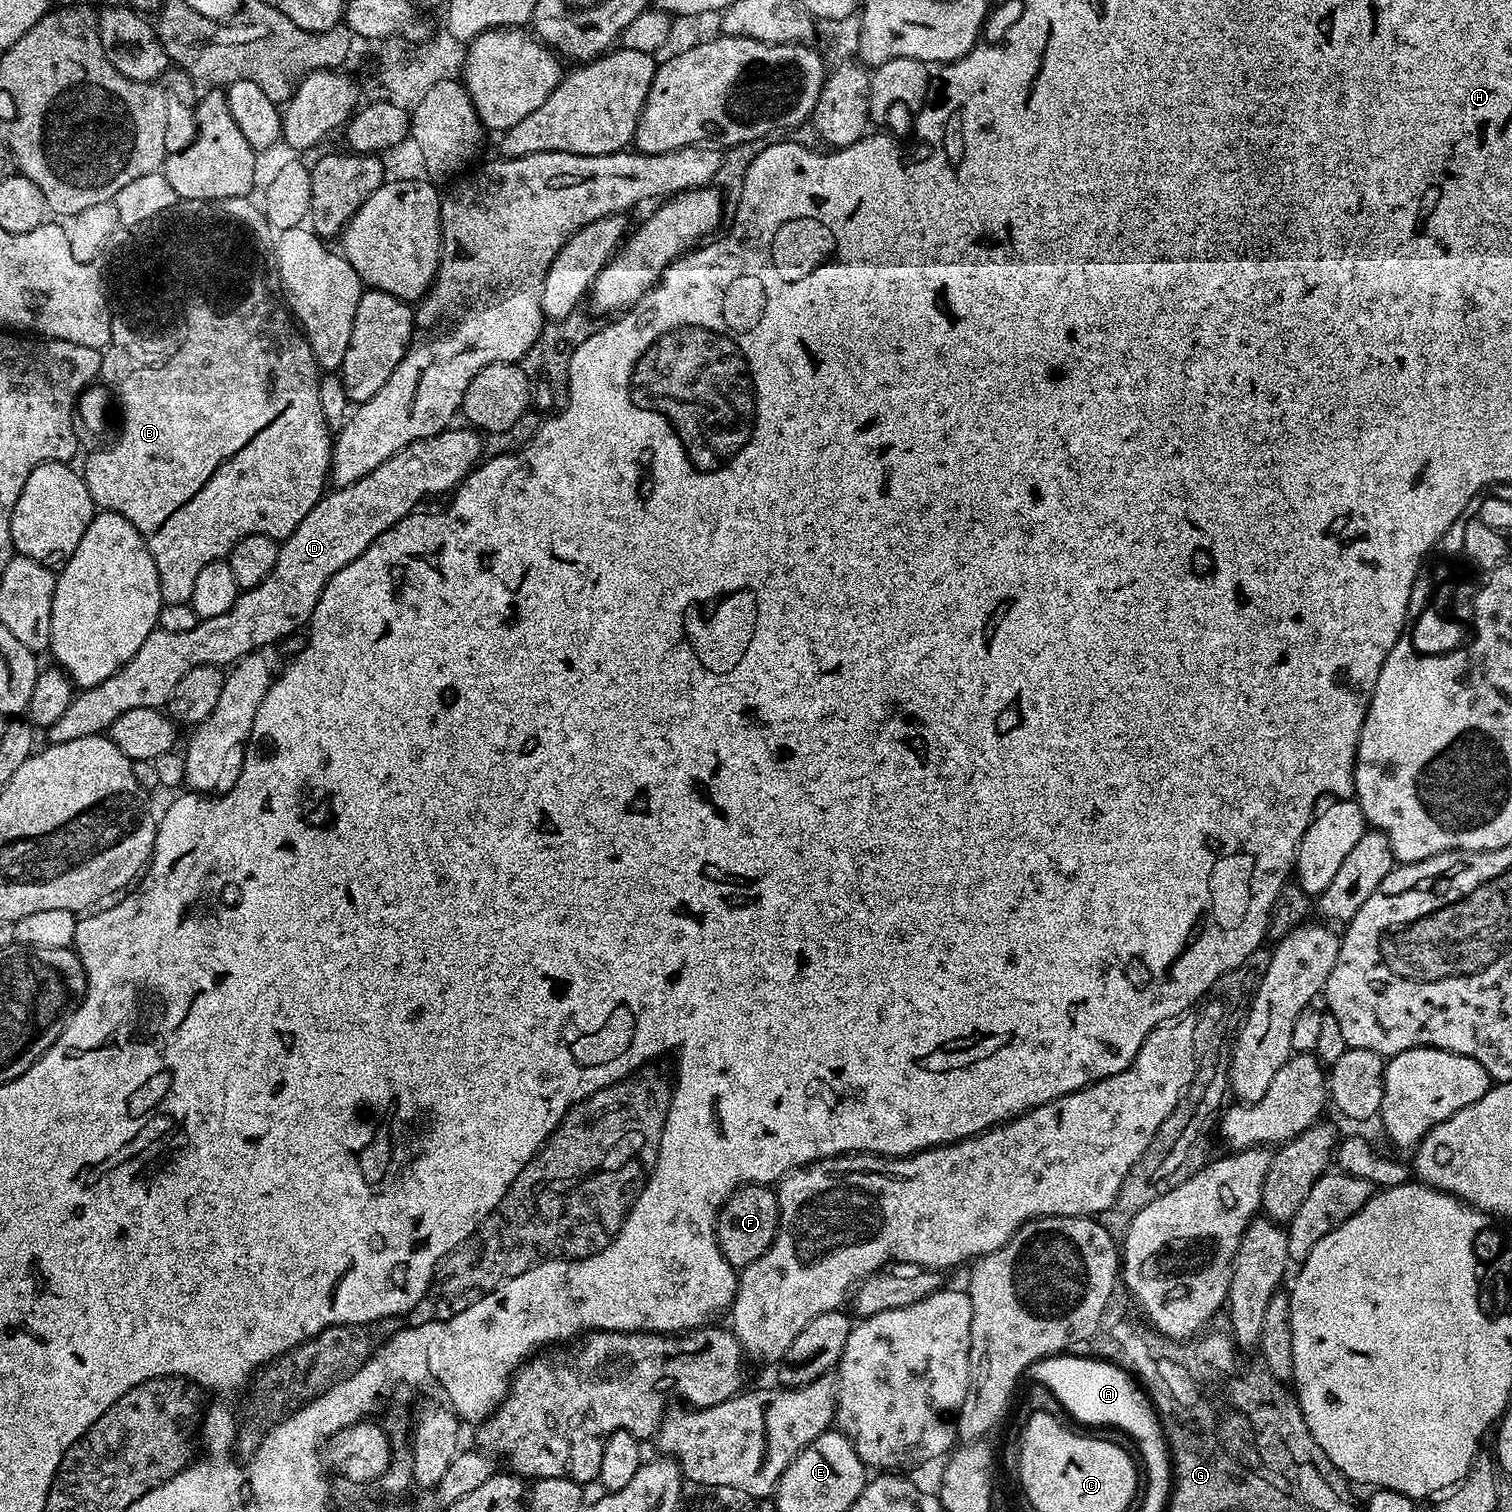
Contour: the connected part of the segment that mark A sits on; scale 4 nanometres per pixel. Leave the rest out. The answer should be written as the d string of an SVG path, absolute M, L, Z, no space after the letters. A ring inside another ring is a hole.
M1057 1354L1032 1364L1028 1371L1029 1377L1034 1382L1046 1385L1054 1393L1061 1407L1066 1412L1068 1410L1076 1419L1086 1424L1110 1424L1124 1430L1134 1440L1138 1448L1136 1452L1138 1456L1139 1454L1141 1456L1139 1456L1139 1459L1144 1471L1145 1481L1149 1481L1151 1478L1158 1478L1158 1482L1169 1482L1172 1484L1173 1471L1167 1437L1164 1435L1159 1416L1147 1393L1119 1365L1100 1358L1092 1358L1096 1360L1090 1360L1068 1355L1072 1354Z

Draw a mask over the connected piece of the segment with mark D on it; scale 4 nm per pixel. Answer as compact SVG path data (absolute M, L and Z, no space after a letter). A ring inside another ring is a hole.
M468 426L456 427L449 427L447 430L439 432L437 436L410 442L410 446L406 446L395 452L390 458L386 458L386 462L382 462L370 474L358 478L350 486L336 488L321 496L314 506L314 510L310 510L310 514L306 514L306 518L302 518L302 522L296 527L294 534L290 534L287 540L279 545L280 553L274 562L274 571L258 586L241 591L240 595L236 597L234 606L230 606L230 610L234 610L232 616L238 616L240 630L242 628L250 630L250 628L254 628L254 624L258 624L258 630L262 632L262 640L265 640L269 646L275 645L276 640L282 639L283 636L298 631L300 627L301 631L311 621L314 606L318 606L318 598L322 594L326 582L330 582L330 578L334 578L334 574L338 574L338 570L342 570L342 566L354 562L354 558L362 555L383 532L394 527L404 516L410 516L417 511L421 507L420 500L426 499L427 496L440 496L443 492L445 494L451 493L460 481L477 464L481 463L482 457L485 455L479 431Z

